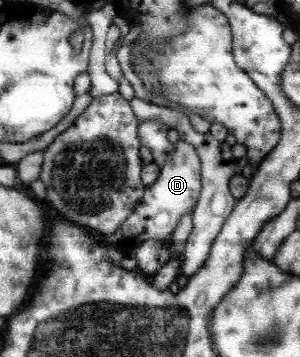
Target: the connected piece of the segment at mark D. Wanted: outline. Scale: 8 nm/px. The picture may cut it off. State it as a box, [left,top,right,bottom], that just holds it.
[105,120,203,253]

